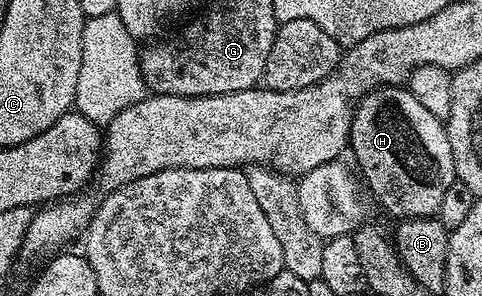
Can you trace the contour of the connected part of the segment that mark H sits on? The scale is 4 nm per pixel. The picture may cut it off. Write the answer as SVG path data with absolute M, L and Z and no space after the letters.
M386 85L380 89L372 89L362 97L353 111L349 143L351 154L357 160L356 168L368 192L369 189L373 192L374 199L393 219L437 216L439 203L443 203L447 187L451 187L451 183L457 180L455 159L451 155L451 143L447 139L444 120L431 115L431 111L427 111L427 107L423 107L423 103L419 103L419 99L411 95L408 87Z

